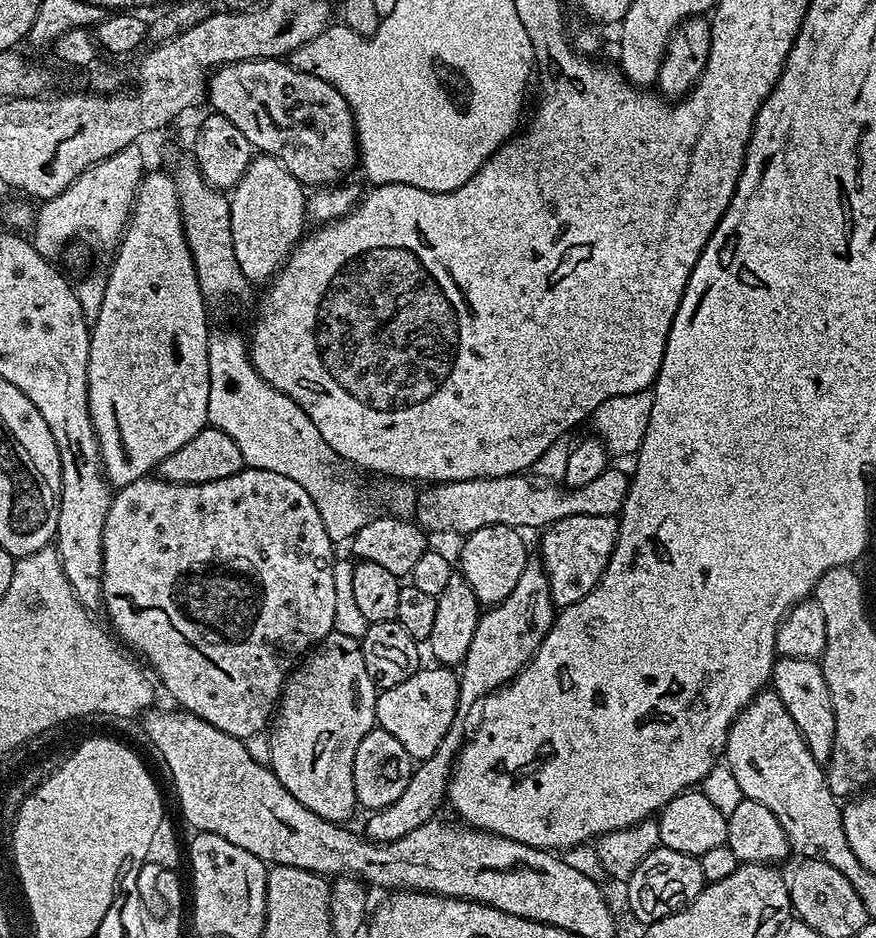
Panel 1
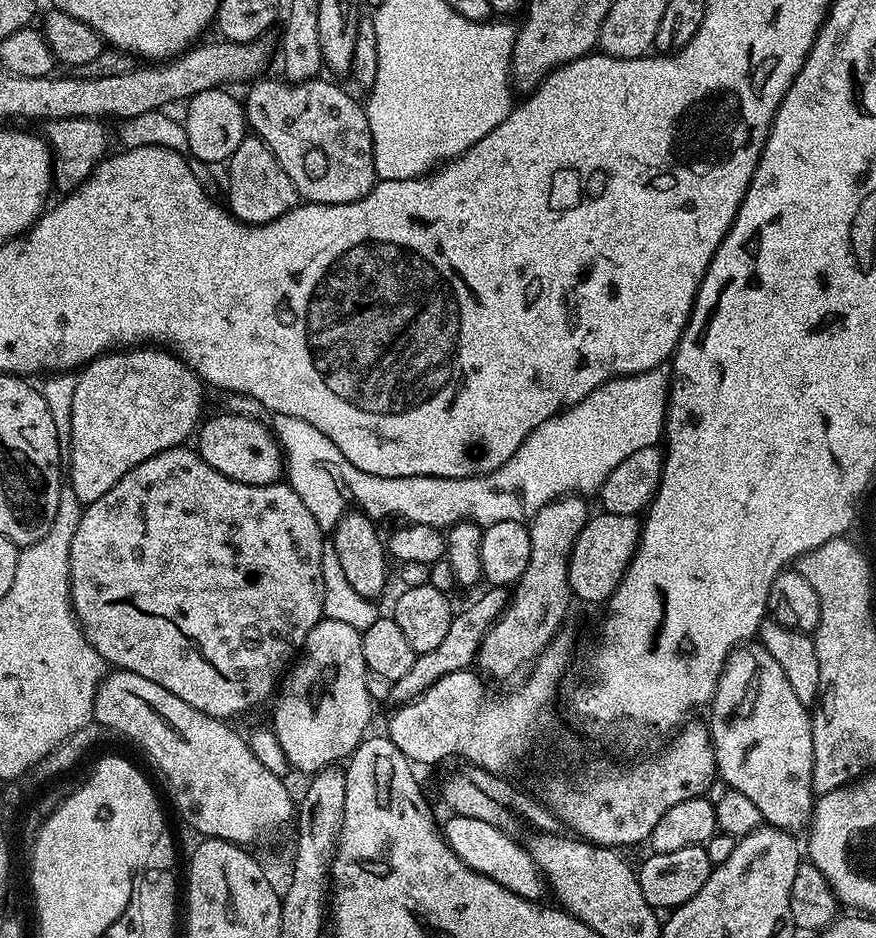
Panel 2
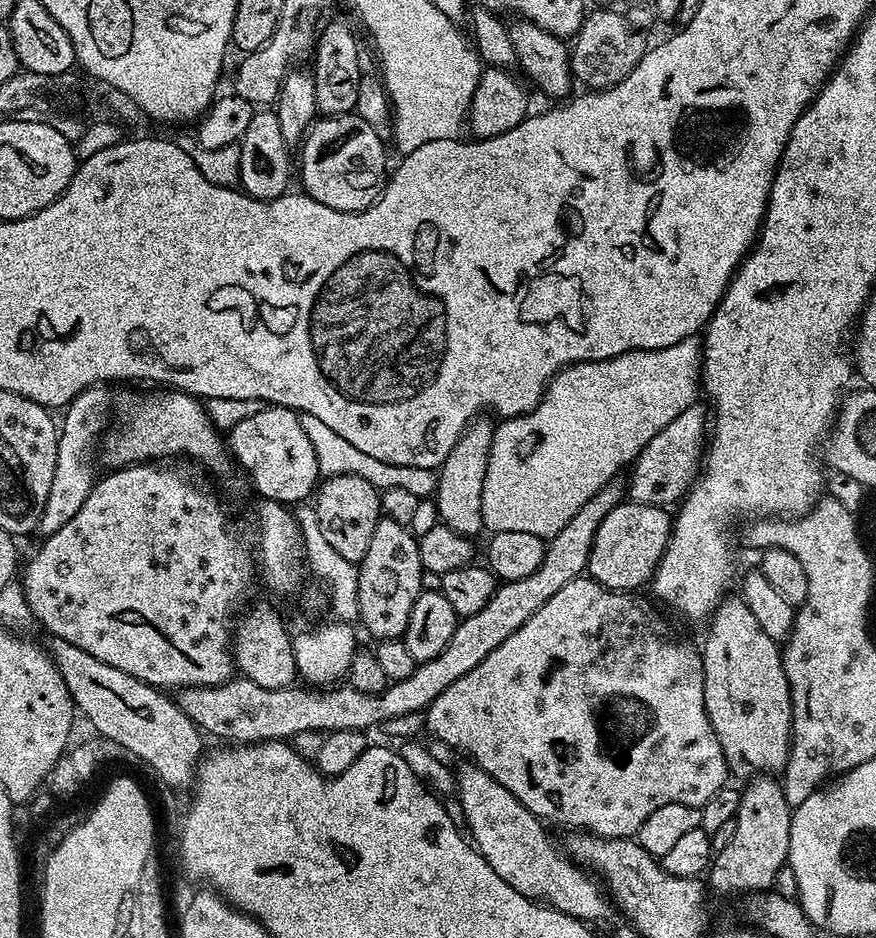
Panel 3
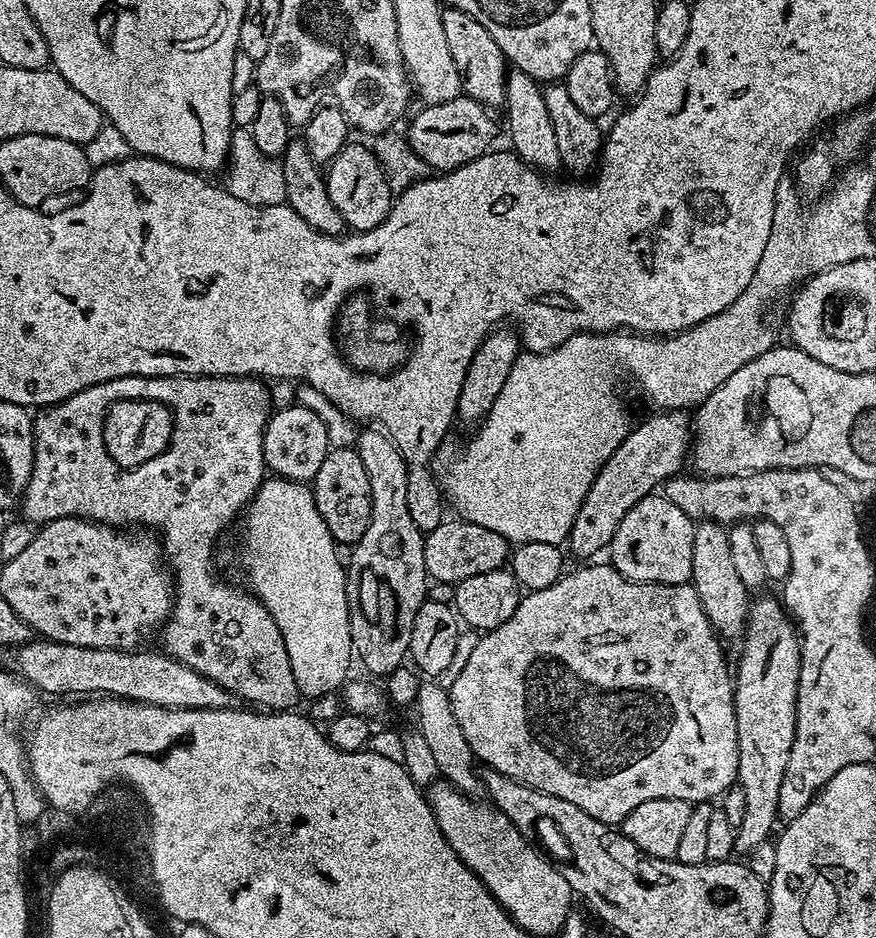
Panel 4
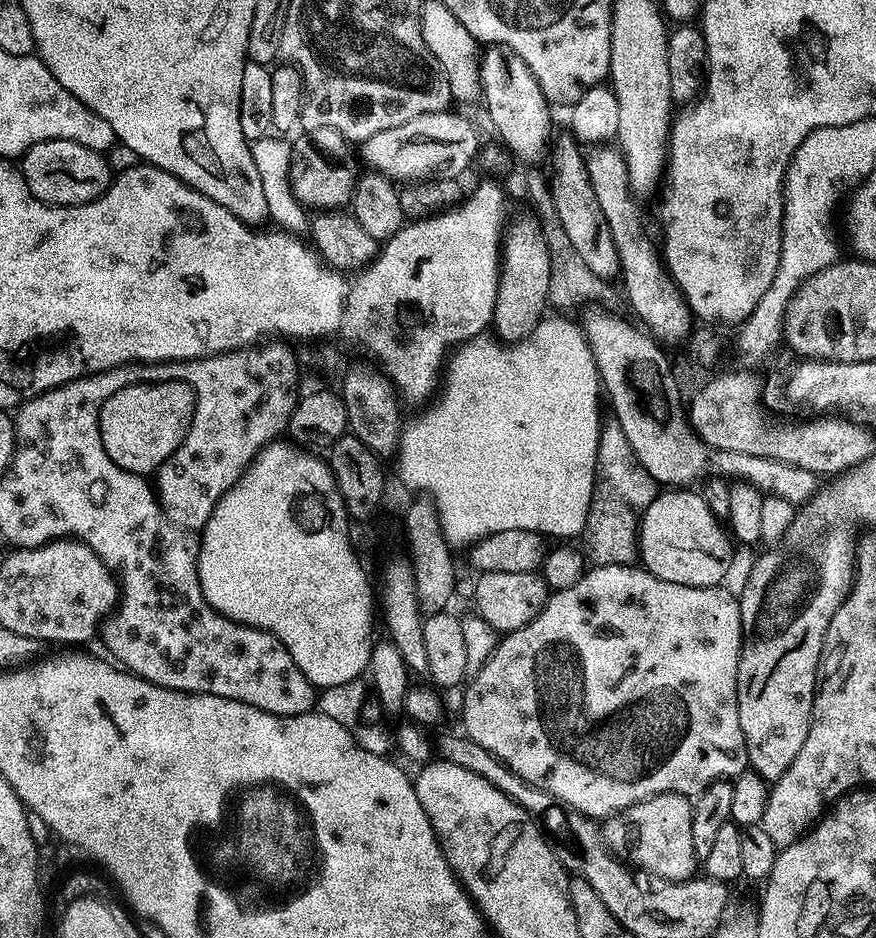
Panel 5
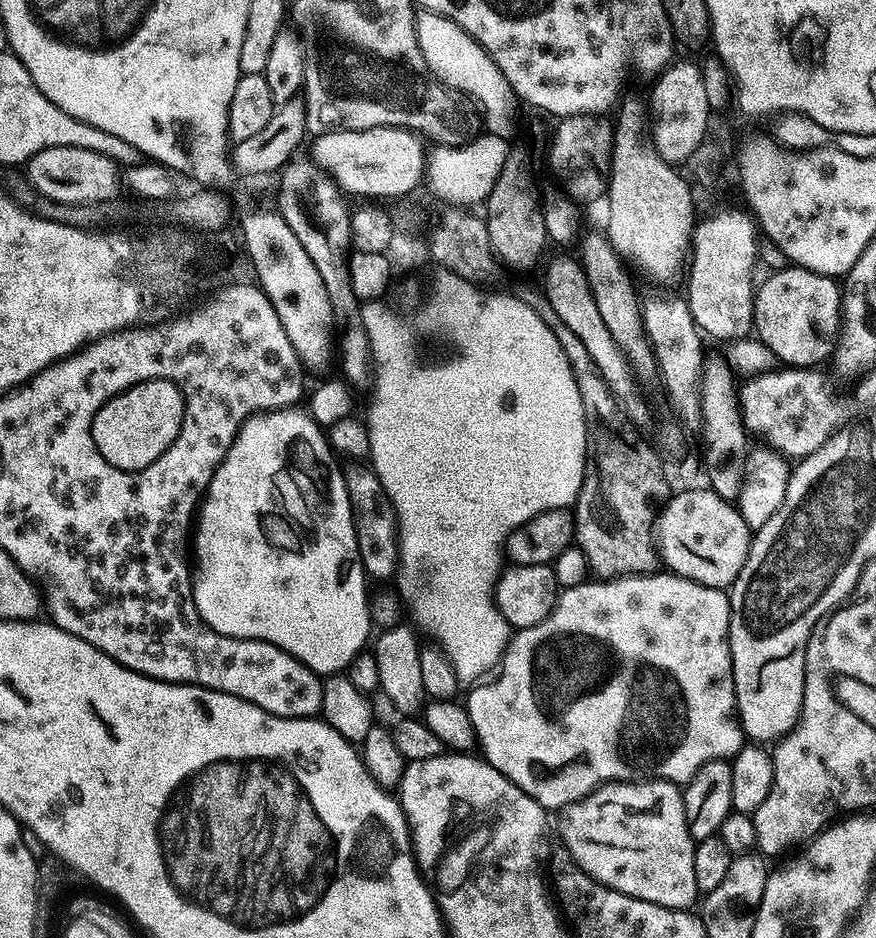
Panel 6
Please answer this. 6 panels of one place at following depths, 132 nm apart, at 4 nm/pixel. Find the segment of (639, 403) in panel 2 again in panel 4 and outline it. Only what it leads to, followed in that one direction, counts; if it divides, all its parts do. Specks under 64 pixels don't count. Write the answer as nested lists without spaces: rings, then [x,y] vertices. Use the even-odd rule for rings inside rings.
[[[765,262],[760,264],[748,289],[731,306],[722,310],[722,314],[714,314],[701,324],[664,339],[648,334],[616,336],[577,332],[549,352],[525,351],[517,356],[502,390],[498,390],[498,398],[494,398],[494,406],[483,417],[484,425],[465,446],[464,453],[451,457],[454,470],[458,470],[458,490],[464,504],[463,519],[486,526],[486,530],[494,530],[510,542],[533,540],[563,545],[572,535],[572,523],[597,470],[610,458],[610,454],[614,454],[630,431],[628,416],[616,393],[616,375],[624,367],[636,372],[641,390],[657,404],[657,409],[688,410],[702,404],[736,370],[741,370],[752,359],[774,347],[766,346],[772,343],[762,338],[762,321],[766,319],[762,296],[770,298],[770,282],[770,262]]]

